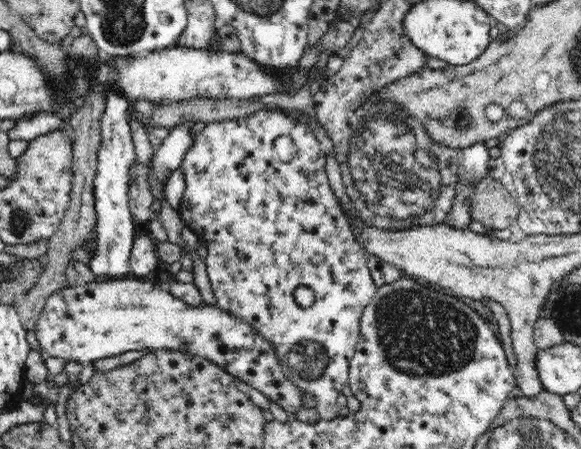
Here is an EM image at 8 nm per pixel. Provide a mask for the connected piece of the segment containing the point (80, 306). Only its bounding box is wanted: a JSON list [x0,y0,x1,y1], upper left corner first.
[34,276,305,418]

